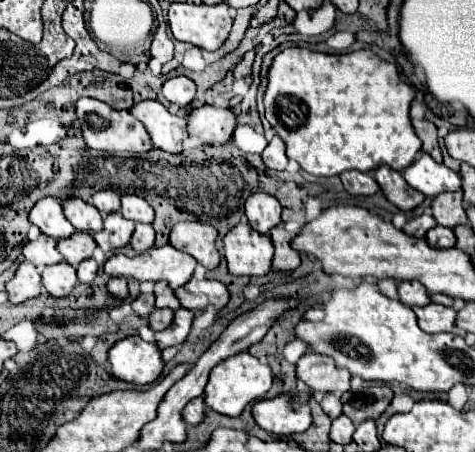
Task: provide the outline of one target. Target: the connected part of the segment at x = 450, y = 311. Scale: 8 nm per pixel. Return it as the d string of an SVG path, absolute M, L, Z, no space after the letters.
M427 304L427 306L415 306L413 312L419 318L419 326L425 332L453 332L457 310L453 306L443 304Z

